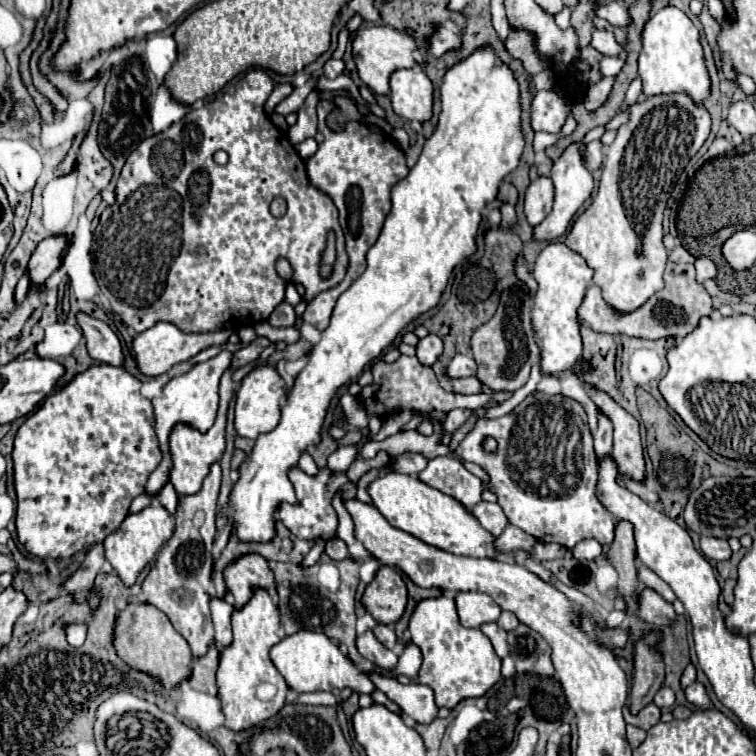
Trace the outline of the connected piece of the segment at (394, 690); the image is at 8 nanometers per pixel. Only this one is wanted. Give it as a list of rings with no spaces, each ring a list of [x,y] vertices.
[[[370,672],[370,680],[378,690],[382,690],[392,702],[400,706],[402,714],[410,716],[412,720],[420,724],[428,724],[438,716],[438,706],[428,686],[418,682],[400,684],[396,678],[388,678],[378,672]]]

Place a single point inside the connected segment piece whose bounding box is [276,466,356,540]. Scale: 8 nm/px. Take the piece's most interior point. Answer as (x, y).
(313, 516)

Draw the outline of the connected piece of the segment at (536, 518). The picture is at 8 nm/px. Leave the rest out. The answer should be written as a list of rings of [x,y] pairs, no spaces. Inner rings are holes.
[[[548,396],[542,400],[526,398],[502,418],[478,418],[476,426],[458,444],[456,454],[460,460],[476,462],[488,472],[490,484],[484,484],[484,488],[498,496],[498,504],[510,524],[520,526],[538,540],[556,542],[566,548],[572,548],[584,538],[596,538],[602,546],[612,544],[612,516],[608,510],[602,510],[604,506],[600,506],[600,502],[596,502],[598,466],[588,416],[576,400],[566,396]],[[484,436],[494,436],[498,440],[496,454],[482,450]],[[532,454],[540,456],[534,460]],[[528,466],[556,466],[554,470],[544,472],[542,486],[548,488],[548,496],[542,496],[536,488],[530,488],[528,478],[524,476]]]

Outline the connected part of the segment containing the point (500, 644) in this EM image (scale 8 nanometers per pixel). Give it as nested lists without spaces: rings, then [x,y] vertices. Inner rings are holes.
[[[488,622],[488,624],[480,626],[480,632],[482,632],[482,634],[486,634],[486,636],[490,638],[492,646],[494,646],[494,650],[496,650],[496,654],[498,654],[500,658],[504,658],[504,656],[508,654],[506,632],[504,632],[502,628],[498,628],[498,626],[496,626],[496,622]]]

